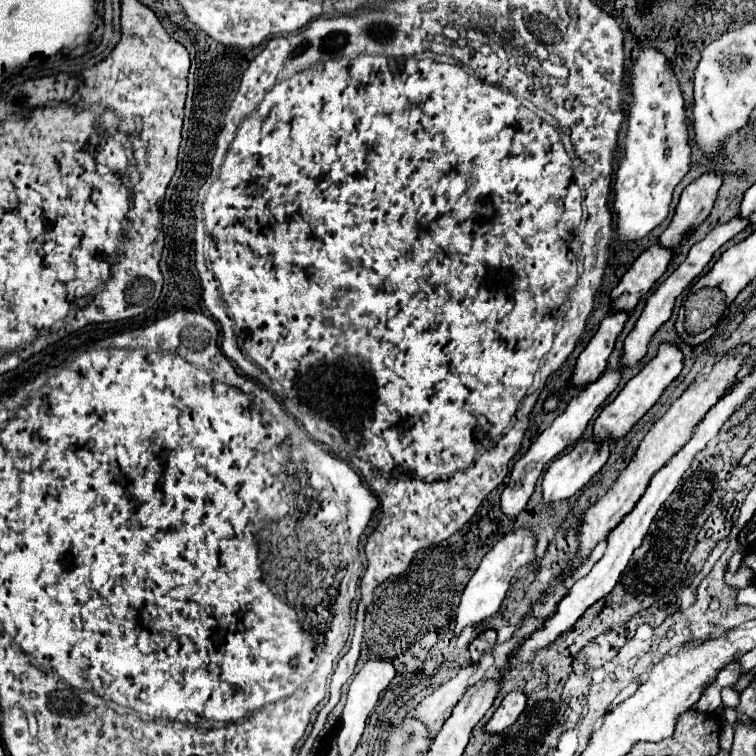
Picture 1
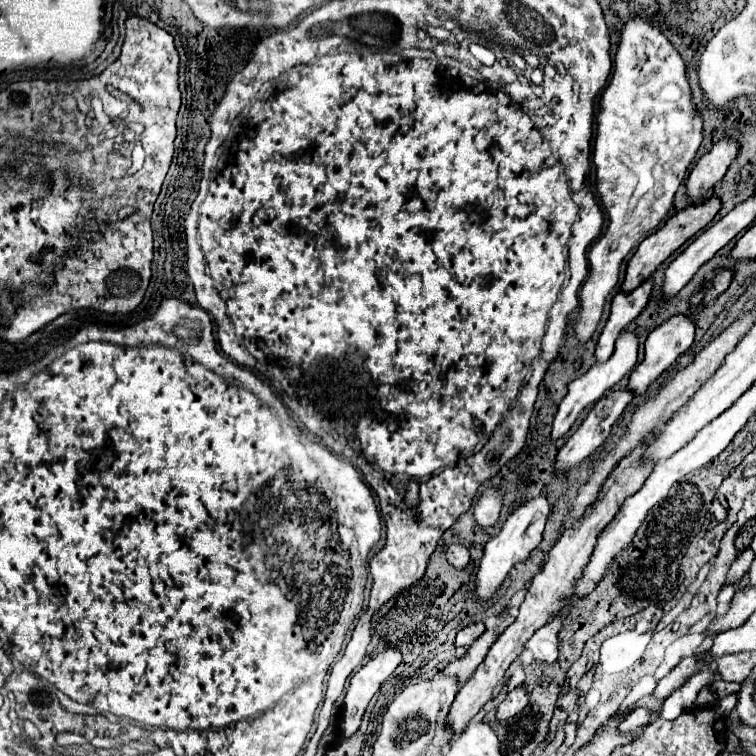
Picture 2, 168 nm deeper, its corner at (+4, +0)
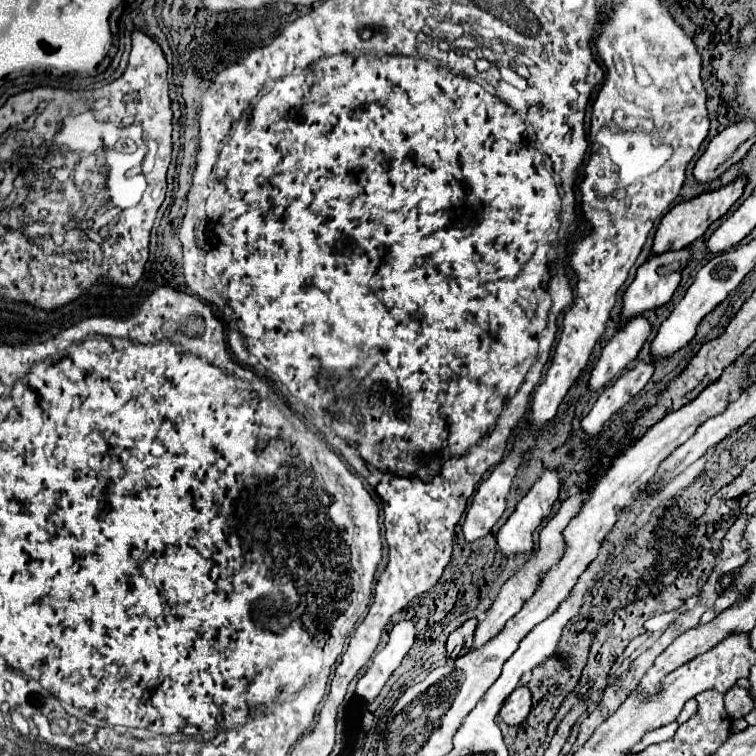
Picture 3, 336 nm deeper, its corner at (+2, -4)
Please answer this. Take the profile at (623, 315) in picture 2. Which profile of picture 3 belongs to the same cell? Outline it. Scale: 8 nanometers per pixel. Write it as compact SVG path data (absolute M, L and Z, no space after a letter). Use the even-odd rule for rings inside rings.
M687 246L683 250L669 250L669 252L663 252L663 254L655 254L643 266L639 266L633 284L627 288L627 292L623 296L623 312L621 312L623 322L669 302L669 298L673 296L675 288L681 282L681 272L687 266L689 258L691 258L691 248Z

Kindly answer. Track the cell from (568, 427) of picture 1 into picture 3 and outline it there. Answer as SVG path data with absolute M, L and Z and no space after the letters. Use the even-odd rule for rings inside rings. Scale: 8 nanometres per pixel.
M635 316L635 320L631 318L629 322L625 322L601 350L601 358L591 372L589 388L599 390L615 380L637 358L637 352L641 350L649 334L651 324L645 316Z

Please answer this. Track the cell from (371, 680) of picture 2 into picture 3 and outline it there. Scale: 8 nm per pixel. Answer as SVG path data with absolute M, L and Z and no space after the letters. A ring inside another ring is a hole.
M401 620L391 628L387 644L373 656L369 668L357 682L357 694L365 702L377 698L389 676L399 668L403 656L409 652L413 642L415 642L415 624L411 620Z

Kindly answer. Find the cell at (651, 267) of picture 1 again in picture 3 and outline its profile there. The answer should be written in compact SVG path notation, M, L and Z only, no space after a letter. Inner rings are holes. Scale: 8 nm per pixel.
M737 176L731 184L721 186L717 190L711 192L703 192L687 202L679 202L677 206L673 206L661 220L657 232L655 232L655 242L653 242L653 254L663 254L665 250L681 250L685 246L689 246L691 242L695 242L697 238L701 238L705 234L705 230L719 220L743 194L745 188L745 176Z

